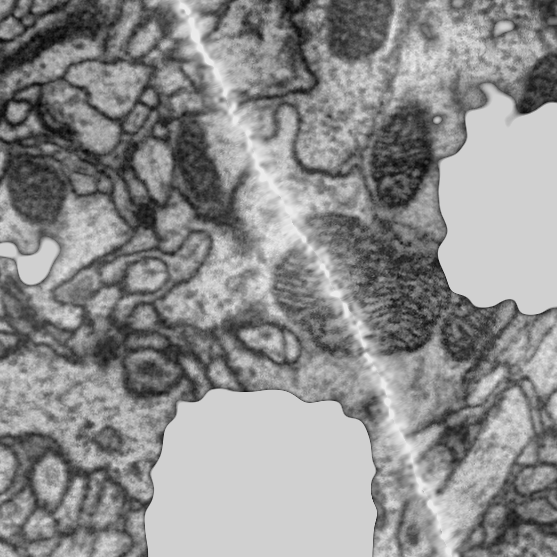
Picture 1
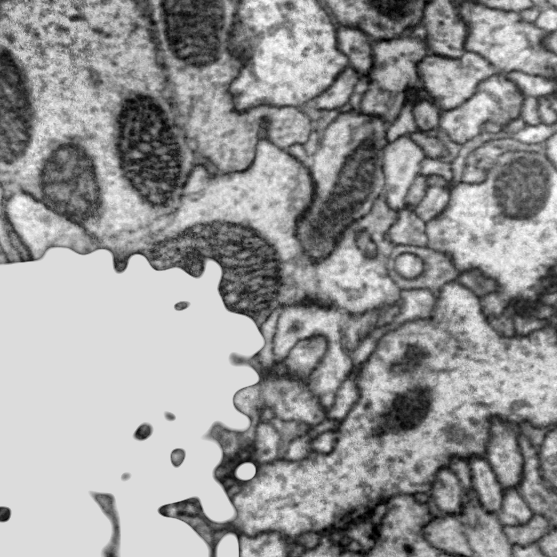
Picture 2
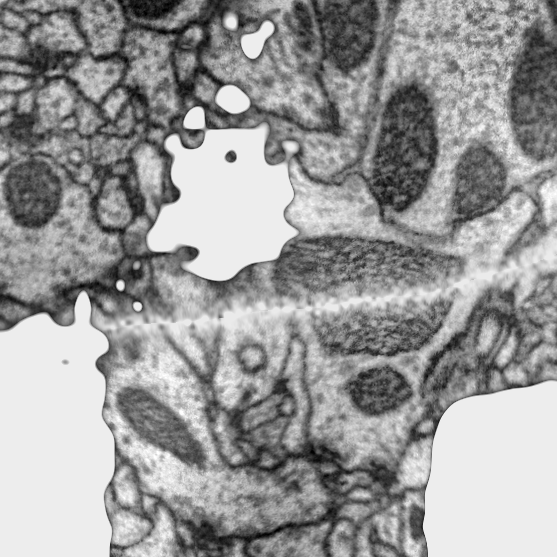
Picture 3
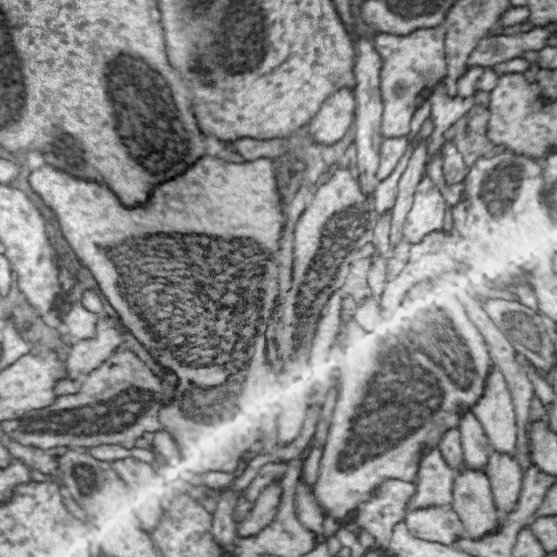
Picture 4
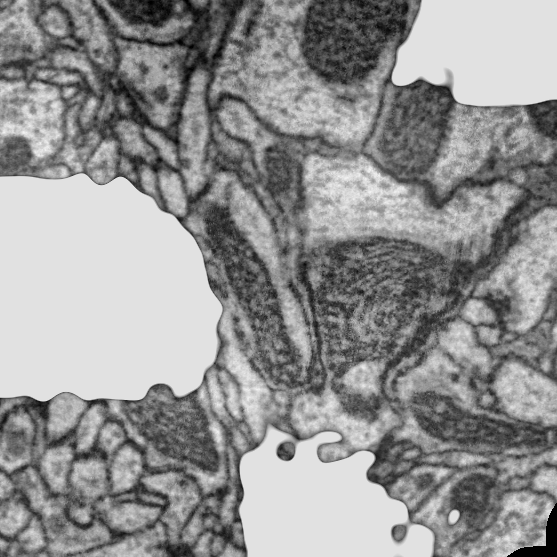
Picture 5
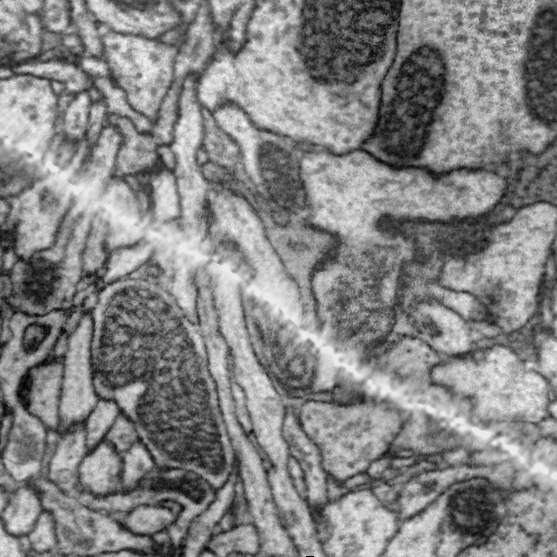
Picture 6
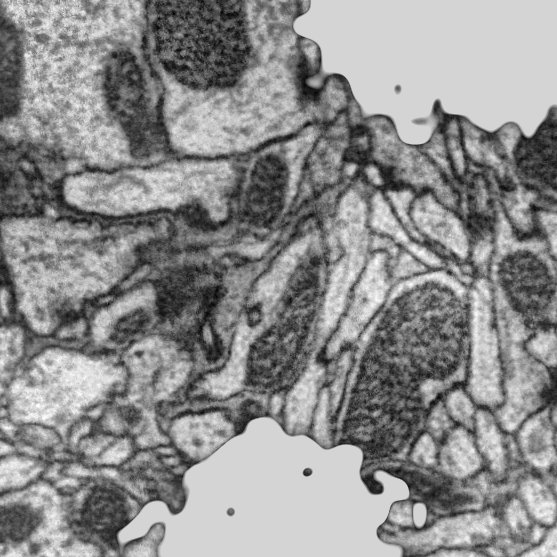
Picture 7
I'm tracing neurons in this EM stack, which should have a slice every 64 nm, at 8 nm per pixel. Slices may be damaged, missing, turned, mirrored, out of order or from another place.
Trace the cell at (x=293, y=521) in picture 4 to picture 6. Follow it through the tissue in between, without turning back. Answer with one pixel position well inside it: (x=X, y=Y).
(x=244, y=539)

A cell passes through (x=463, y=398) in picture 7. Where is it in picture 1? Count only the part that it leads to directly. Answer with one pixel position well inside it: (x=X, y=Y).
(x=68, y=514)

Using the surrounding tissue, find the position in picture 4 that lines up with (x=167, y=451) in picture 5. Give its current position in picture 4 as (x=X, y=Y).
(x=391, y=450)

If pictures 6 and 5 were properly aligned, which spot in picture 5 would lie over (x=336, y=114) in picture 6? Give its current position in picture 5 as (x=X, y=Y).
(x=344, y=118)

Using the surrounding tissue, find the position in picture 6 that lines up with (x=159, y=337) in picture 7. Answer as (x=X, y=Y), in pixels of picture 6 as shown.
(x=389, y=333)

